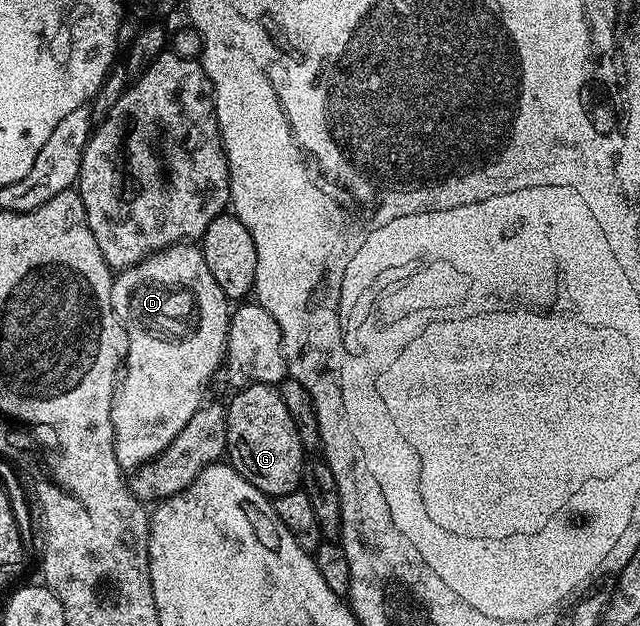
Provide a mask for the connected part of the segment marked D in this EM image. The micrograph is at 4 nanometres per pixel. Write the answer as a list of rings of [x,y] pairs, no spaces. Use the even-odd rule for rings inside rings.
[[[182,243],[161,249],[131,268],[120,270],[113,279],[111,303],[127,331],[129,344],[123,372],[113,394],[111,427],[117,461],[122,470],[132,471],[158,457],[171,439],[187,427],[191,415],[201,408],[205,384],[209,377],[219,373],[225,360],[231,302],[219,291],[219,283],[215,283],[200,248],[193,243]]]

